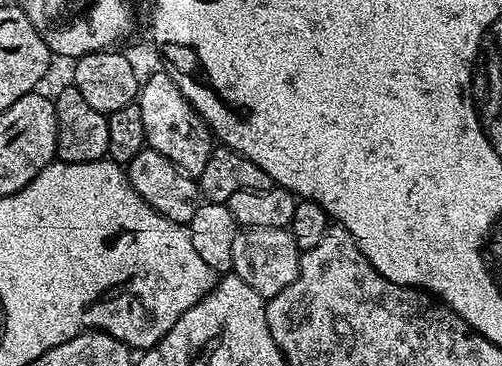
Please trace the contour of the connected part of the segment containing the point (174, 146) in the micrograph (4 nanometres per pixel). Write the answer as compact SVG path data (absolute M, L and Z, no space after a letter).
M167 71L152 73L143 78L139 94L134 102L142 111L142 127L146 131L144 140L147 148L166 155L174 167L181 169L187 177L199 178L214 148L214 134L208 124L194 111L184 98Z

